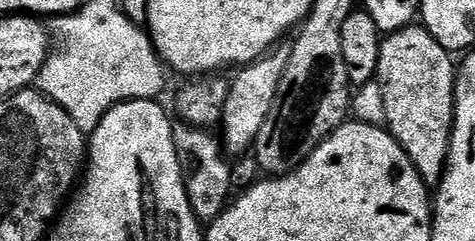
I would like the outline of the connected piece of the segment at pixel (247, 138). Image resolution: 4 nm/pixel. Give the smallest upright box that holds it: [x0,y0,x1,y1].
[220,44,290,156]

